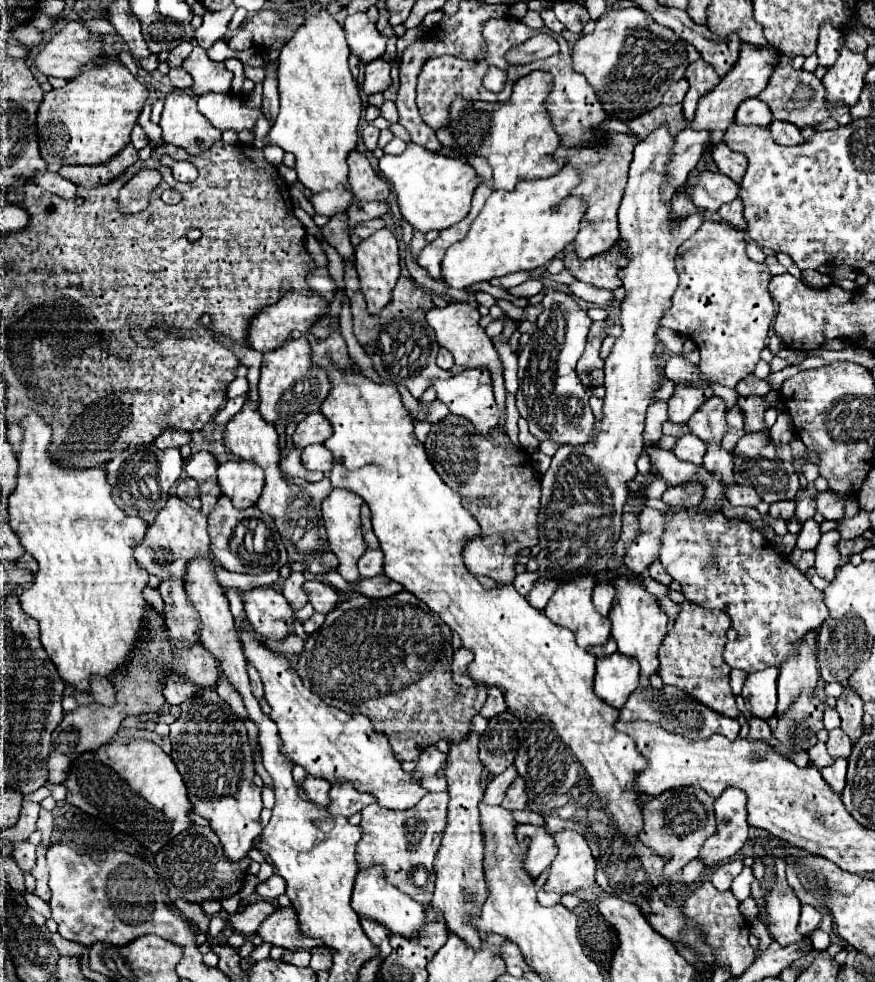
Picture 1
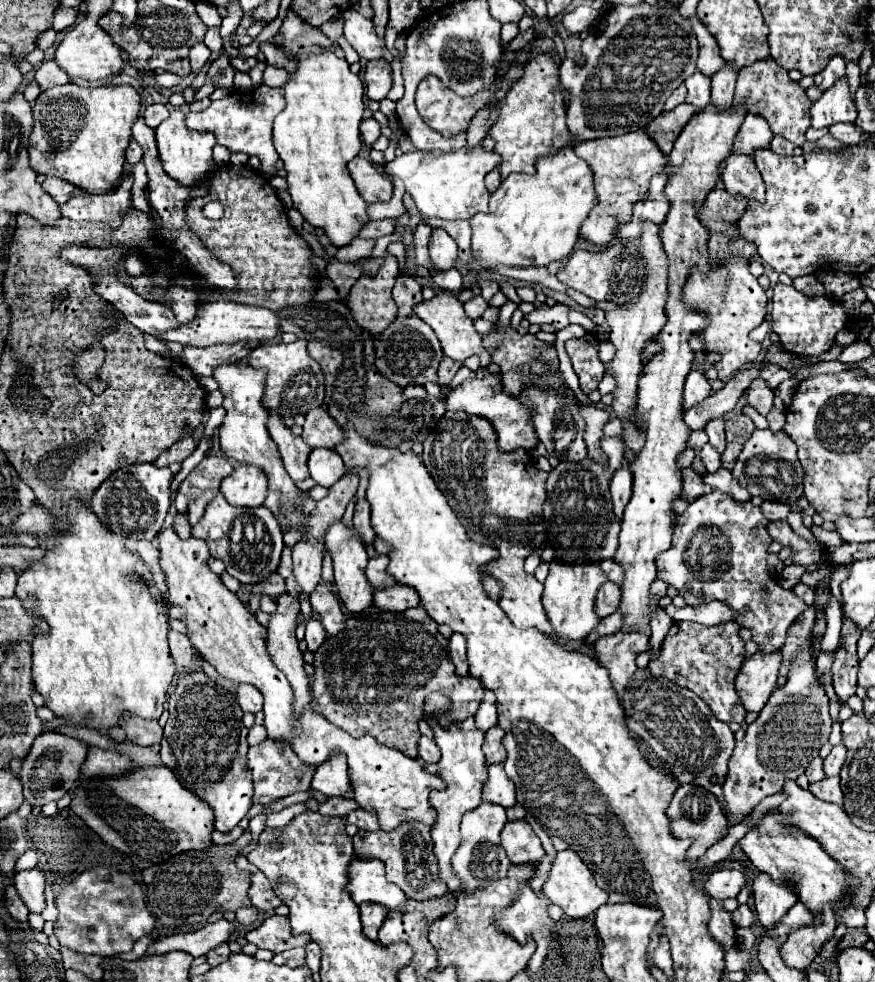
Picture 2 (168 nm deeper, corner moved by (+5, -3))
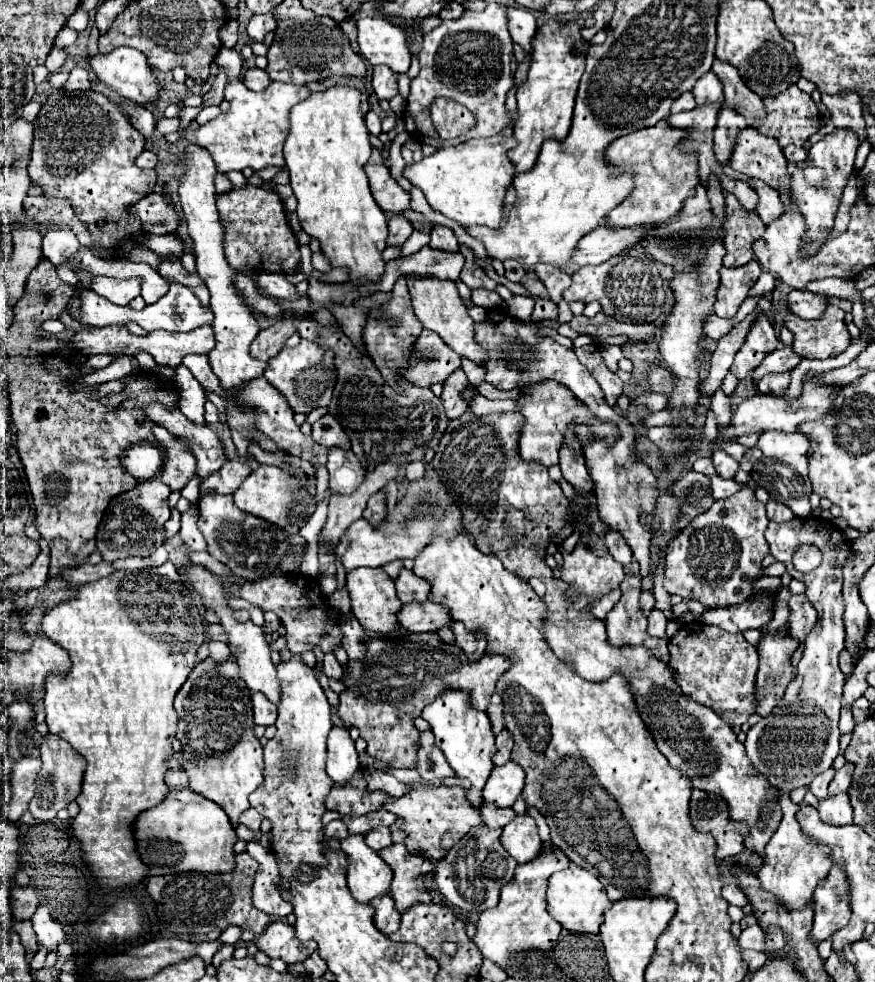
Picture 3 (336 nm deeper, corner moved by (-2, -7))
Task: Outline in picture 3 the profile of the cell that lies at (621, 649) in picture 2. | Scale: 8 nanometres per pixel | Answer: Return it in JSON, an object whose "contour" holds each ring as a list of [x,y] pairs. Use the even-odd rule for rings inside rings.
{"contour":[[[632,560],[624,566],[624,580],[620,584],[622,598],[616,608],[606,618],[608,640],[616,646],[644,646],[657,658],[664,658],[669,654],[668,639],[650,638],[646,634],[646,614],[640,610],[640,574],[638,564]]]}

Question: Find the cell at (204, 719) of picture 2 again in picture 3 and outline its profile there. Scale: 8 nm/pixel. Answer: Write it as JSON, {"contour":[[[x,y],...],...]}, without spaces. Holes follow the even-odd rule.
{"contour":[[[206,658],[196,664],[180,692],[176,694],[174,708],[180,716],[180,728],[176,738],[184,746],[184,756],[194,760],[184,766],[190,788],[220,804],[230,822],[238,826],[238,816],[250,808],[248,796],[262,784],[262,746],[252,734],[252,700],[250,690],[238,674],[238,664],[226,660],[216,664]]]}

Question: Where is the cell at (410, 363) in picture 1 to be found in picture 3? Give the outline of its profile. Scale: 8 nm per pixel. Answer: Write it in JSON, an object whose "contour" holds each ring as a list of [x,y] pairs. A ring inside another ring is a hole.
{"contour":[[[424,330],[414,344],[410,368],[400,374],[410,384],[430,388],[436,382],[444,382],[456,368],[460,368],[460,356],[436,332]]]}

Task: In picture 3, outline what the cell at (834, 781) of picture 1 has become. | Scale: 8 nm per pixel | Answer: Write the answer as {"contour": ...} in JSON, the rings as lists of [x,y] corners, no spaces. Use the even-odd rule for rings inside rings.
{"contour":[[[848,794],[820,800],[818,814],[820,814],[822,822],[832,824],[832,826],[852,824],[852,806],[850,806],[850,800],[848,800]]]}

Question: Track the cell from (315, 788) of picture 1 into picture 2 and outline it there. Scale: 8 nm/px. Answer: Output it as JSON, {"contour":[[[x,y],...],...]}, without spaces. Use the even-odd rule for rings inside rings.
{"contour":[[[327,798],[323,802],[319,802],[319,812],[323,816],[345,816],[345,812],[359,808],[359,804],[355,800],[347,800],[347,798]]]}

